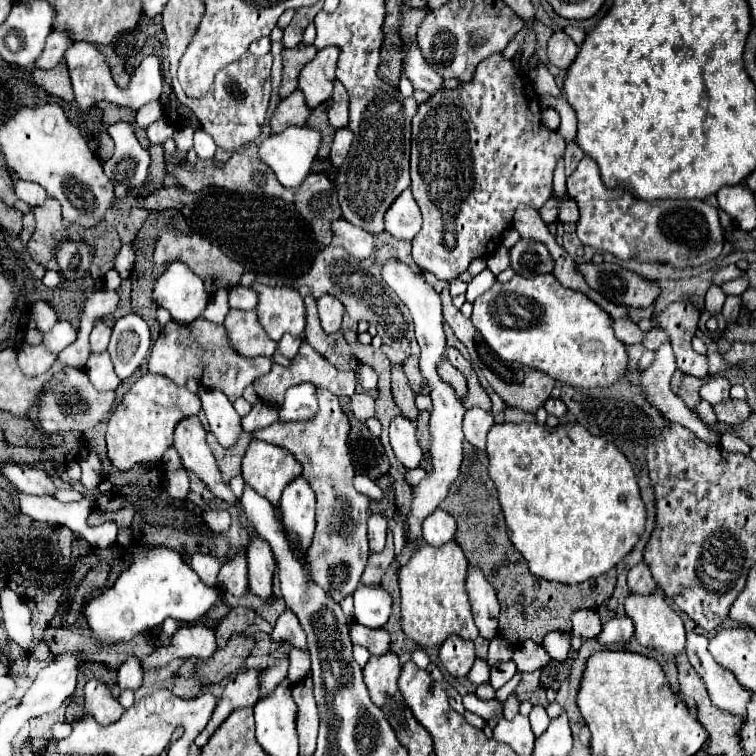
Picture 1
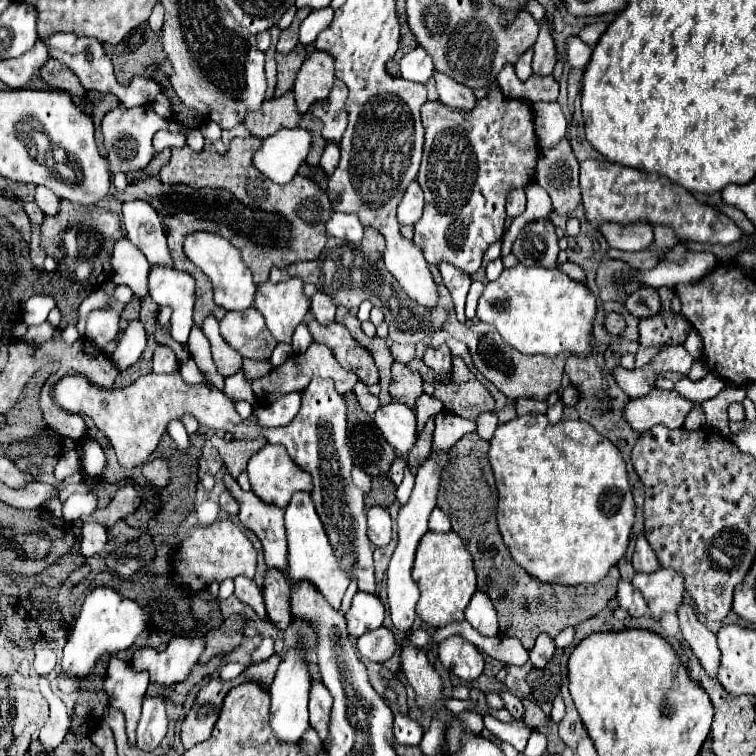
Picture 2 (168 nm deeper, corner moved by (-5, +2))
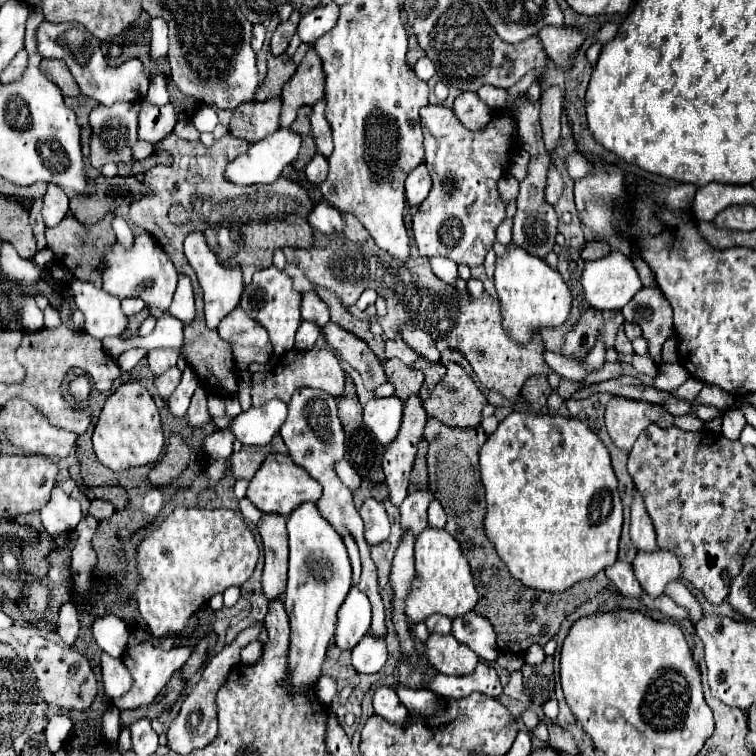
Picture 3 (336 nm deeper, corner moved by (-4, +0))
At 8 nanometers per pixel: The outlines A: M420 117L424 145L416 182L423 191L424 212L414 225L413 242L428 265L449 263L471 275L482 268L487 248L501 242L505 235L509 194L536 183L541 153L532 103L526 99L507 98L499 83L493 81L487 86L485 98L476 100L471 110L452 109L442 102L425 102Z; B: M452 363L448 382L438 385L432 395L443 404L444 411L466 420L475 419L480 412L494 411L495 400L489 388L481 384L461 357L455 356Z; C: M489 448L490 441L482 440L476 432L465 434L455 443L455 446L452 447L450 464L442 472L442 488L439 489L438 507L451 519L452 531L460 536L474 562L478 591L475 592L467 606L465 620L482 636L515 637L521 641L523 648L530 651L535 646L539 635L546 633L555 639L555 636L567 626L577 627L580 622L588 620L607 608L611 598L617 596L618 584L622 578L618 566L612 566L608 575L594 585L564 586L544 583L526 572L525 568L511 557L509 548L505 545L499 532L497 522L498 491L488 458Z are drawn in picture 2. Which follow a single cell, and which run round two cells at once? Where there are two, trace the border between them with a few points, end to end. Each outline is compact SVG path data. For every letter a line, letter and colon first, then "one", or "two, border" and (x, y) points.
A: one
B: one
C: two, border (478, 591), (483, 591), (490, 598), (496, 610), (500, 634)

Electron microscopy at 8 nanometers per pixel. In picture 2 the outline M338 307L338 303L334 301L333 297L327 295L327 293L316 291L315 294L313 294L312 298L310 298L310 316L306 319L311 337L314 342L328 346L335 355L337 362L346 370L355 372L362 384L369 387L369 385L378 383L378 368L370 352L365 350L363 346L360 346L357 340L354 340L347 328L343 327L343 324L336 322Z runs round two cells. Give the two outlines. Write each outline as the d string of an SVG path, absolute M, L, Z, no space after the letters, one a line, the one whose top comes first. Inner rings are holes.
M316 291L310 298L310 316L315 317L322 325L336 322L338 307L334 298L322 291Z
M312 316L307 317L306 323L314 342L328 346L337 362L346 370L355 372L362 384L369 387L378 383L378 368L370 352L354 340L343 324L322 325Z

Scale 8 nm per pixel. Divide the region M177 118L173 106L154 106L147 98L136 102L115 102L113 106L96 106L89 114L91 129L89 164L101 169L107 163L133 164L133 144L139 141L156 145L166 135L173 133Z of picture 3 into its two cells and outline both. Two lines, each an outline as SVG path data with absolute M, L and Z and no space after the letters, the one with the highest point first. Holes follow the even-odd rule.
M147 98L139 101L138 140L156 145L166 135L173 133L177 118L173 106L154 106Z
M139 101L115 102L113 106L96 106L89 114L91 129L89 164L101 169L107 163L133 164L133 144L138 140Z

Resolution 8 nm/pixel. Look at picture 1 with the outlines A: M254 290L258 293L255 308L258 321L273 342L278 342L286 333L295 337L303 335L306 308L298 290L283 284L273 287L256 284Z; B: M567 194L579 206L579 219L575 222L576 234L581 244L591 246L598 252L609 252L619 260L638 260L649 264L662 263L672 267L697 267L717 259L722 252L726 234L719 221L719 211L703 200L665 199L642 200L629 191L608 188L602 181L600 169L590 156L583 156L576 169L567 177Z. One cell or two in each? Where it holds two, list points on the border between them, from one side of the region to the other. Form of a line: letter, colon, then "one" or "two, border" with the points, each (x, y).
A: one
B: one

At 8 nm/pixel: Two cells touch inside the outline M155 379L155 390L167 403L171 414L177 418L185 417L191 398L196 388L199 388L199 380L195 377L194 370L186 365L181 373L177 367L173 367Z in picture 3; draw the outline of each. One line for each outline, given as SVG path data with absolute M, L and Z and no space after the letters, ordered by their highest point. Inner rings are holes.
M186 365L183 373L181 373L180 384L170 394L166 402L172 415L177 418L185 417L196 388L199 388L199 380L195 377L194 370L189 365Z
M173 367L155 379L155 390L159 393L162 400L167 402L170 394L174 392L174 389L176 389L181 382L181 372L177 367Z

